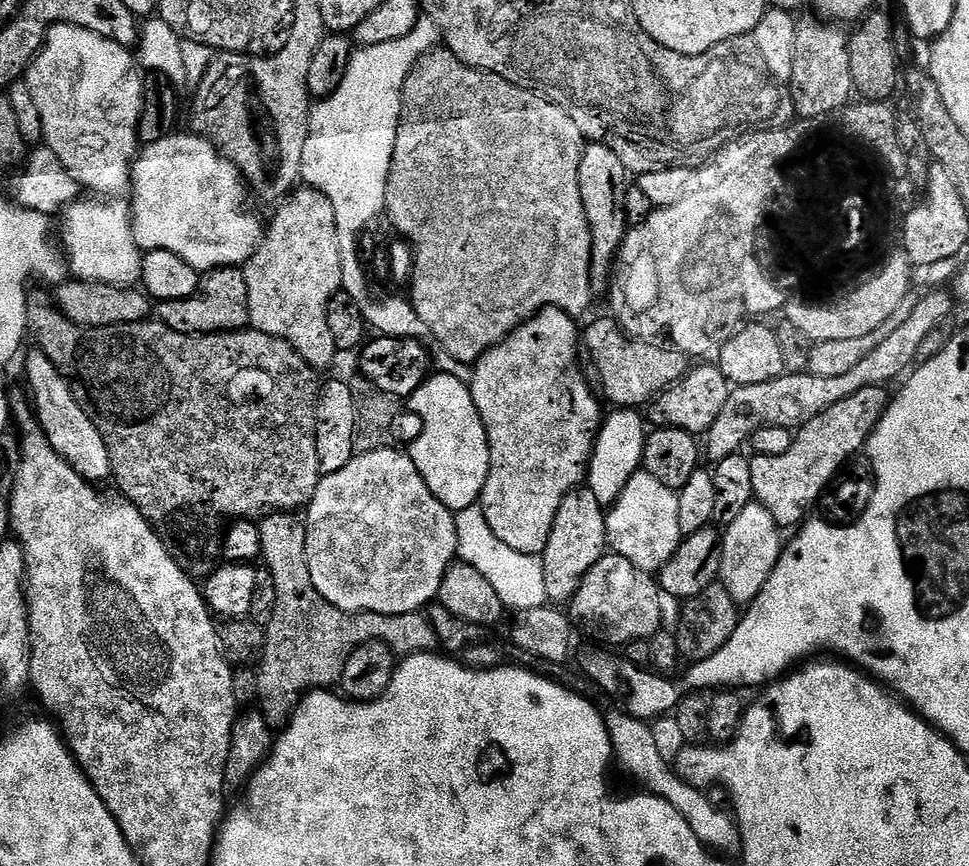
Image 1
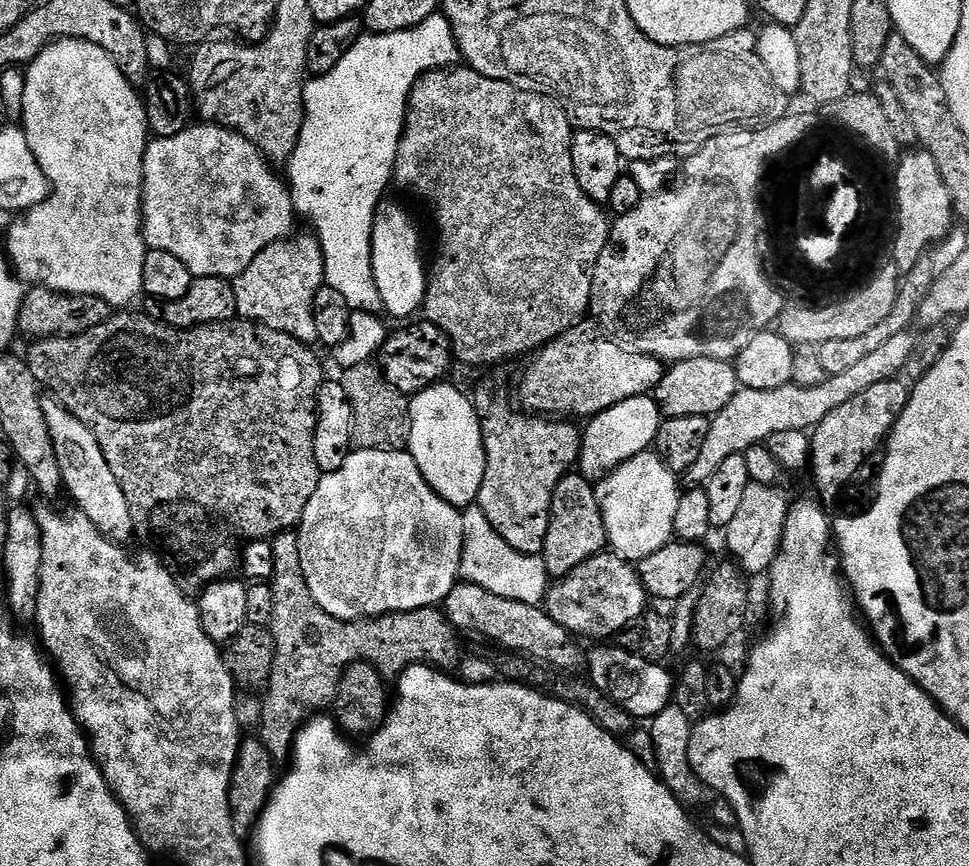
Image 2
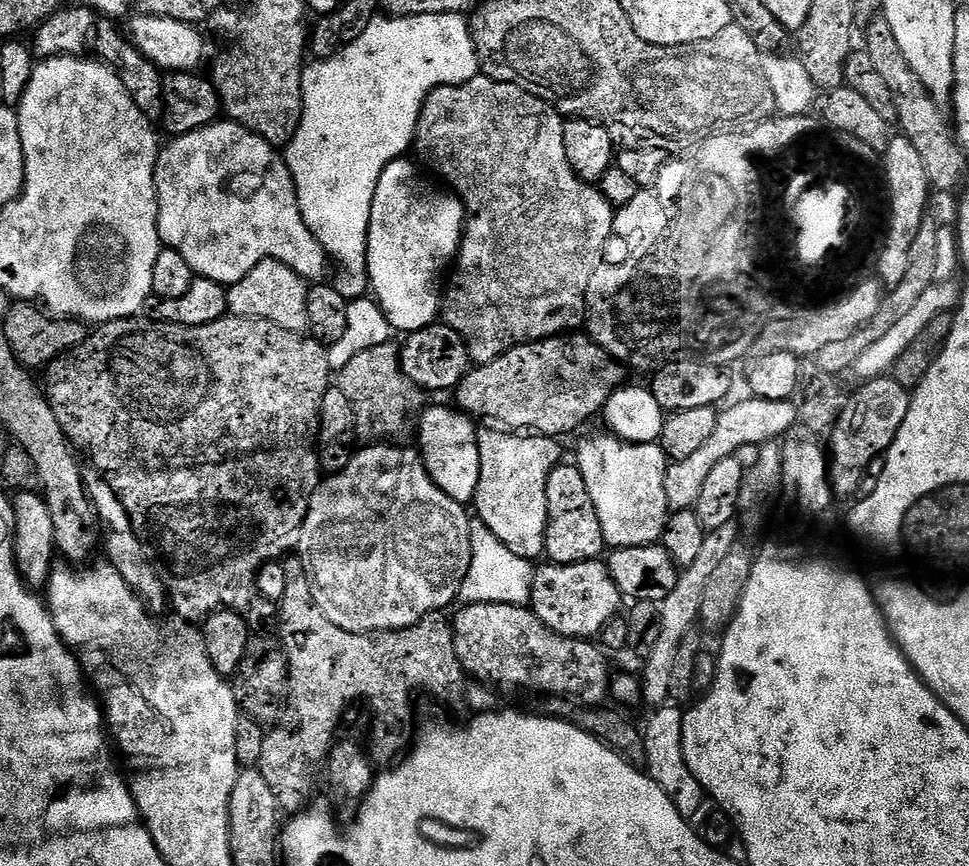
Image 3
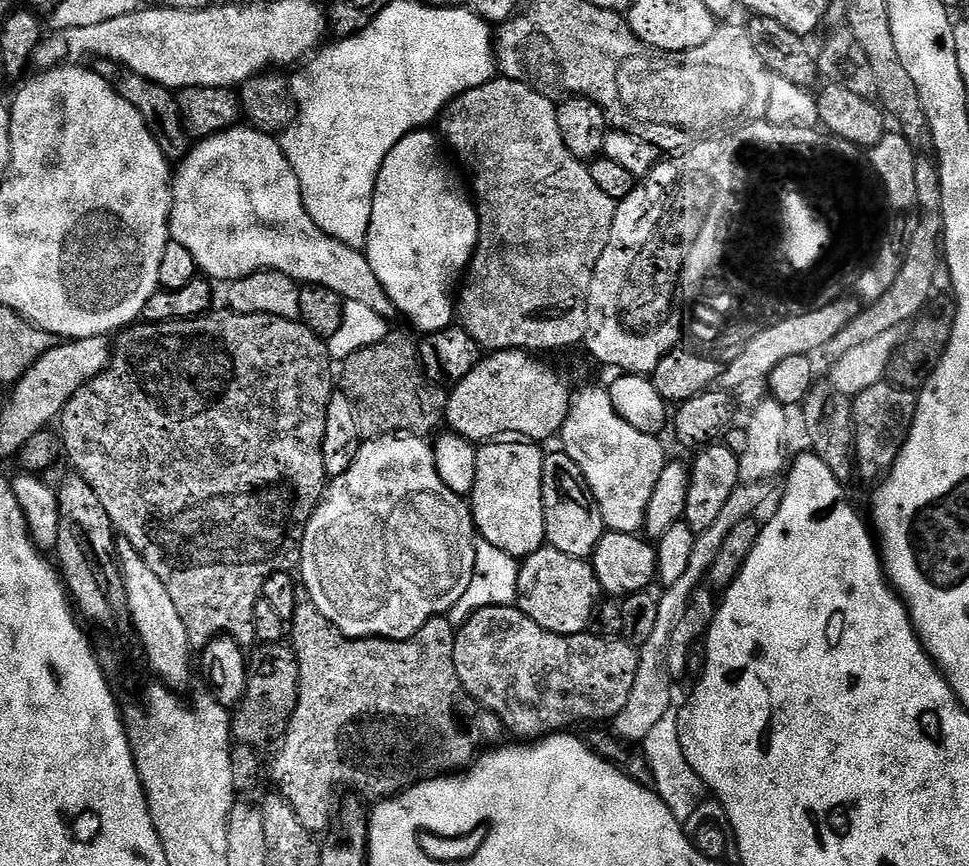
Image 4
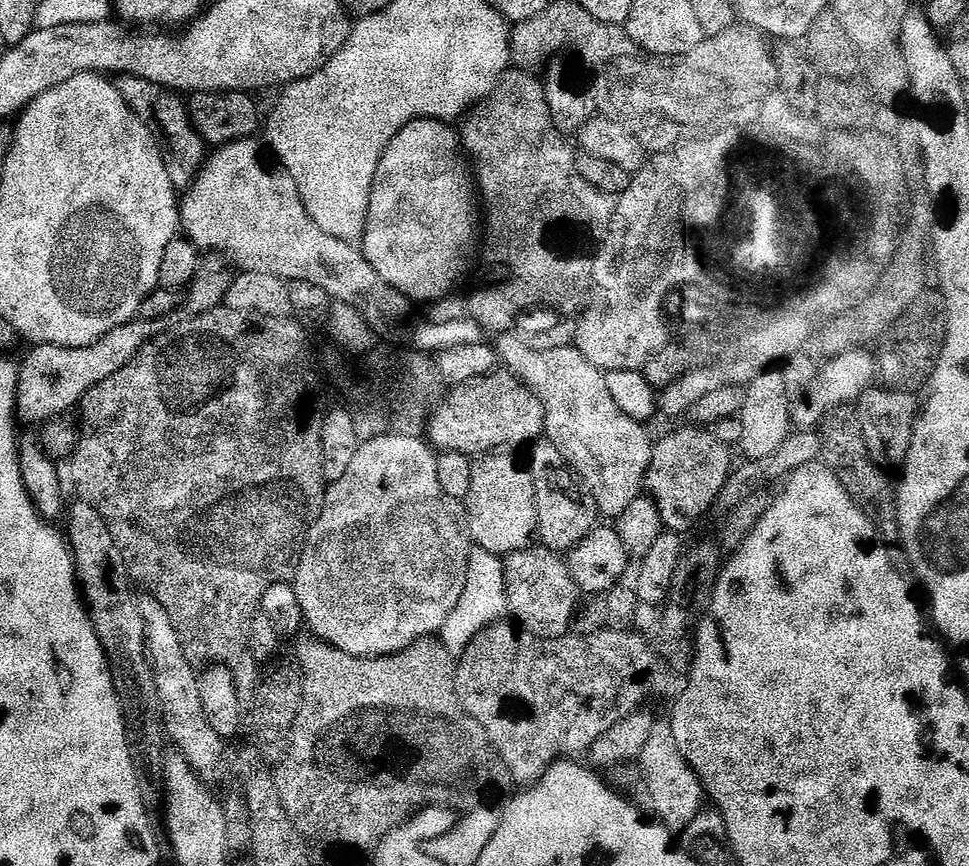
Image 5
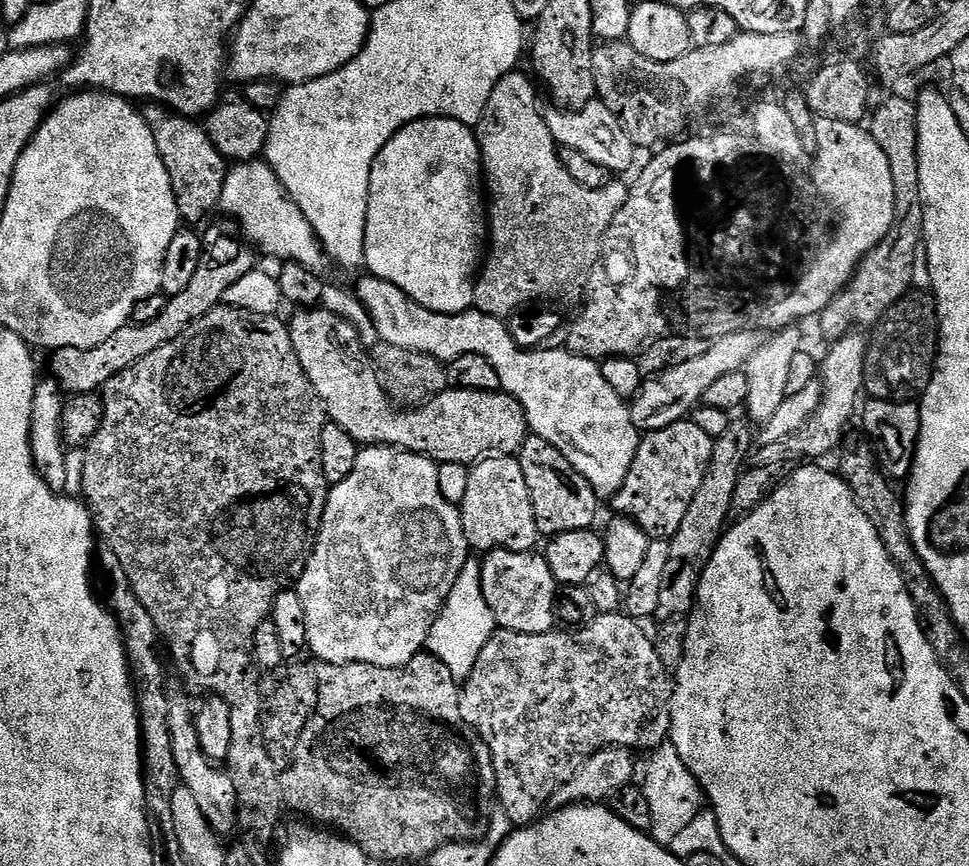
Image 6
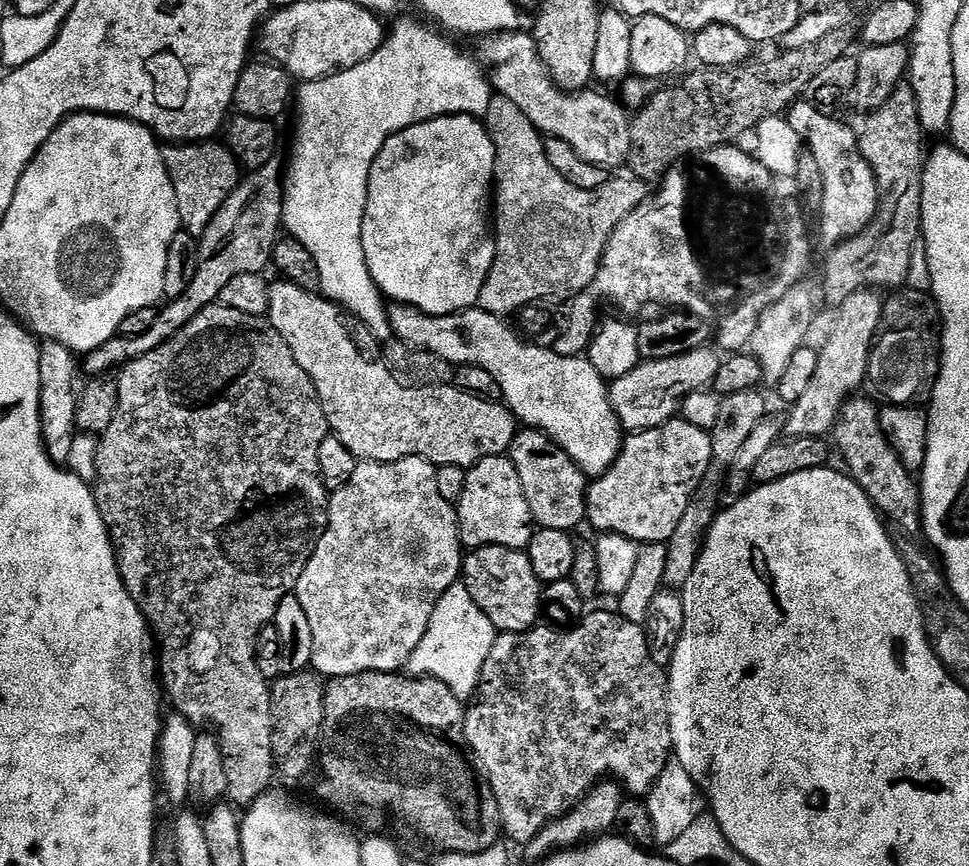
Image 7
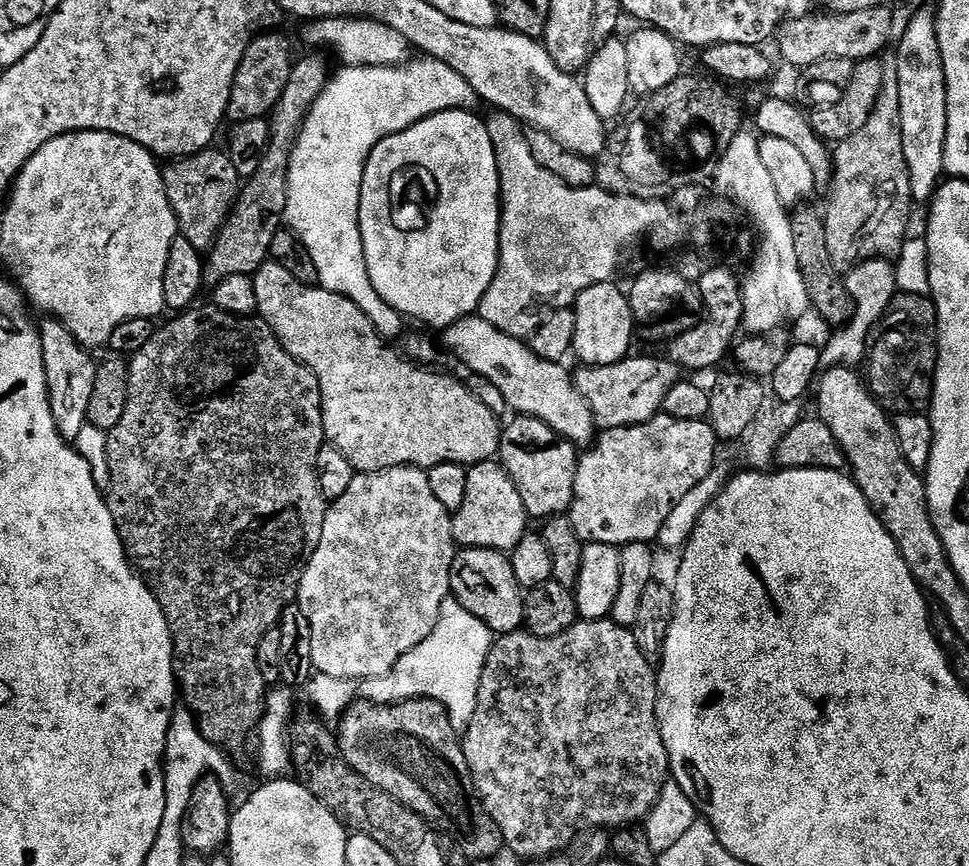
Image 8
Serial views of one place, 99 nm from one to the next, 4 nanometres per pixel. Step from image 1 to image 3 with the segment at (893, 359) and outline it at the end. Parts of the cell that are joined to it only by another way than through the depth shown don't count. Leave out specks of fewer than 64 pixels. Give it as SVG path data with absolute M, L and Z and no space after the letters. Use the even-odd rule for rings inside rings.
M747 398L737 404L729 403L716 417L714 431L710 439L702 446L702 450L690 454L690 458L682 458L669 463L666 470L666 502L672 512L681 512L687 508L695 509L698 497L702 495L702 486L706 486L706 477L722 462L722 458L735 456L742 446L759 444L761 446L779 441L779 436L787 437L792 427L798 424L798 408L792 400L757 400Z

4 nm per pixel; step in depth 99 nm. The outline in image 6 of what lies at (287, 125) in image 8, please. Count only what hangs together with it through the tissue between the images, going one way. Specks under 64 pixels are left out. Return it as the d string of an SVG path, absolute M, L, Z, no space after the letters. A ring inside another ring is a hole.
M220 218L217 224L211 224L209 223L202 232L202 262L198 262L194 279L187 284L186 290L182 290L182 294L169 299L166 310L162 310L162 314L158 314L154 322L124 324L122 330L114 330L114 334L106 338L106 342L98 342L98 346L93 348L58 348L51 353L51 379L58 381L65 393L99 393L106 386L106 382L114 378L114 374L122 374L122 370L134 366L134 362L146 358L146 354L154 354L158 346L174 342L174 338L190 330L190 326L194 326L198 318L206 318L210 310L221 307L226 290L230 290L230 286L234 286L238 278L253 272L257 267L257 253L245 240L239 224L231 218Z

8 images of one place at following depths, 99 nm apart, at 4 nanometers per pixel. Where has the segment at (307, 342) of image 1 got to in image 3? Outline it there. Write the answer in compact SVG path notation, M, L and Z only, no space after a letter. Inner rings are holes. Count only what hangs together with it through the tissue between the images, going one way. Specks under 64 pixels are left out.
M264 260L246 278L228 288L228 311L233 316L245 316L255 320L274 322L282 330L308 332L308 319L306 318L306 298L309 285L303 276L299 276L290 266L277 260Z

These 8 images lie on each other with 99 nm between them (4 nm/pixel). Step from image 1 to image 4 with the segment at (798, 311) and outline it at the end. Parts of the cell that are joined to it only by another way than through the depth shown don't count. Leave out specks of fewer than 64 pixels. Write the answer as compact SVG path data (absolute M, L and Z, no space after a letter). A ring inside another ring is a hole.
M846 302L836 304L836 307L826 308L823 311L815 311L812 314L799 315L798 317L786 317L769 323L763 327L756 337L749 340L748 345L742 350L738 358L725 367L718 381L719 387L724 390L737 390L743 384L748 384L751 380L767 381L769 374L778 366L778 362L786 358L795 356L812 356L816 351L827 349L830 338L842 330L861 309L856 304Z

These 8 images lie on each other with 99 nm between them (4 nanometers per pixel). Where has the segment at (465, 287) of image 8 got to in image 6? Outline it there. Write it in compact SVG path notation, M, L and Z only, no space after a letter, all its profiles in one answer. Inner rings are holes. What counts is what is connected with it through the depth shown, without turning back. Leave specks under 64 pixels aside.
M427 116L424 120L415 120L400 128L396 134L382 146L374 166L370 170L370 190L368 191L368 209L366 210L366 234L364 235L364 262L367 271L386 282L394 282L414 302L426 306L435 312L455 316L458 312L467 312L476 303L476 282L482 267L482 257L490 240L488 214L486 211L486 184L484 166L480 159L480 147L476 133L469 125L452 120L449 116Z

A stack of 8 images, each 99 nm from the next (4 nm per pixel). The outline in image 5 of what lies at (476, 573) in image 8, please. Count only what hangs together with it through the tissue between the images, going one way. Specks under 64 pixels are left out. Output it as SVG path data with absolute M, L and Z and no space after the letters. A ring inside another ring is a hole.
M533 546L511 552L503 557L503 561L507 615L524 631L533 632L535 636L558 638L569 635L582 593L568 569L567 559L549 548Z

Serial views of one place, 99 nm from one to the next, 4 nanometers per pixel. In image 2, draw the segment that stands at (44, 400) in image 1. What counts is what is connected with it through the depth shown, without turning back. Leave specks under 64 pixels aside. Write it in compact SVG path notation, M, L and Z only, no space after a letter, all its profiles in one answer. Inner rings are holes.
M55 398L45 399L44 413L50 438L54 442L54 454L58 454L64 488L72 495L72 500L76 503L73 505L84 512L109 540L128 542L124 540L133 539L134 529L126 494L122 494L122 486L118 486L118 478L114 478L110 462L106 462L106 454L102 454L102 446L98 438L94 438L90 426L74 418L74 414L66 411Z

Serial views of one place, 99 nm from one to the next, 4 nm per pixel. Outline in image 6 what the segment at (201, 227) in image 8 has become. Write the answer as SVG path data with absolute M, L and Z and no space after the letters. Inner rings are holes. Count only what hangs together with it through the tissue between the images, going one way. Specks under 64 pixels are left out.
M145 103L142 111L144 121L154 134L154 146L158 146L162 162L166 162L166 170L172 179L181 221L188 226L203 225L209 219L207 216L212 211L215 213L220 207L222 186L226 182L230 167L229 161L224 159L223 154L214 146L214 142L210 142L203 123L179 116L162 104Z

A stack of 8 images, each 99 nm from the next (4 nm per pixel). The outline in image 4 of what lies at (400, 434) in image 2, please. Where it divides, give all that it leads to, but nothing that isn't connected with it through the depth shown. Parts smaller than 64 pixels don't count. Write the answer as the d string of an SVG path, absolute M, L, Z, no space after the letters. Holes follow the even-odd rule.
M393 331L380 342L346 358L341 368L344 369L338 372L338 388L350 398L350 406L354 406L361 441L397 434L428 438L445 423L448 392L429 380L420 365L417 341L406 333Z

